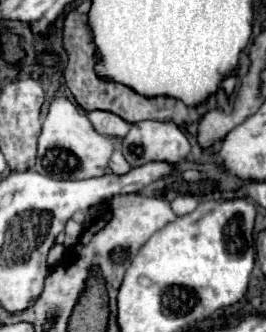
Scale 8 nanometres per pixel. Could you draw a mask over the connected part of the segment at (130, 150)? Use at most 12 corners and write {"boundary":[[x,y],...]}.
{"boundary":[[175,122],[131,126],[121,148],[131,166],[179,164],[191,144]]}

